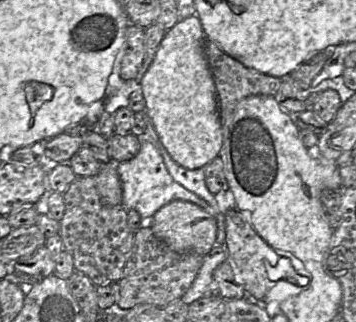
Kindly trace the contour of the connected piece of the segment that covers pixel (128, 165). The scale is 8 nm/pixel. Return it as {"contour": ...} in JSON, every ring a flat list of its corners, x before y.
{"contour":[[142,141,141,148,134,158,117,163,117,172,122,186,121,205,127,210,136,210,144,221,149,221,160,208,174,200,191,202,213,215,213,208,205,200,172,178,160,152,149,141]]}

